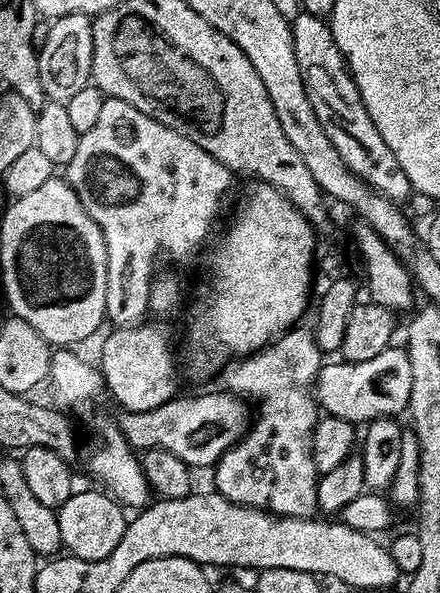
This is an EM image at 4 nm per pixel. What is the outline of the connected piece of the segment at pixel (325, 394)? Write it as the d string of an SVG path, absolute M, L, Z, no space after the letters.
M390 345L372 360L358 362L326 361L317 377L315 397L328 417L342 418L354 424L368 424L377 418L401 416L411 400L411 360L408 349Z

